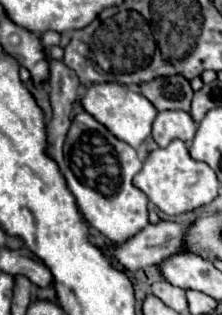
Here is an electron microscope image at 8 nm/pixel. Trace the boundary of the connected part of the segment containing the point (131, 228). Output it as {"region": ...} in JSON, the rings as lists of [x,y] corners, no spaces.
{"region":[[[80,112],[74,118],[64,142],[62,174],[88,224],[114,244],[128,242],[128,238],[134,238],[148,224],[148,198],[132,184],[132,178],[140,168],[142,160],[136,150],[112,136],[108,128],[88,112]]]}

